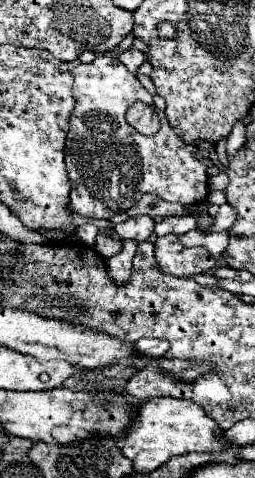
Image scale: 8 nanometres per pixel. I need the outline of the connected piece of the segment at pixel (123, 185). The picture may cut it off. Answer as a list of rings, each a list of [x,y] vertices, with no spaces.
[[[98,55],[92,63],[78,63],[72,67],[74,87],[72,95],[76,99],[76,107],[70,113],[70,131],[66,139],[66,167],[72,183],[70,191],[70,211],[84,215],[88,219],[110,219],[116,213],[128,211],[144,193],[154,193],[170,203],[184,203],[184,205],[198,205],[208,195],[208,167],[212,161],[196,159],[196,147],[186,147],[182,139],[170,127],[164,111],[158,111],[162,127],[154,137],[140,135],[134,131],[126,119],[126,109],[136,103],[144,101],[152,105],[152,95],[142,87],[134,73],[130,73],[116,57],[112,55]]]

